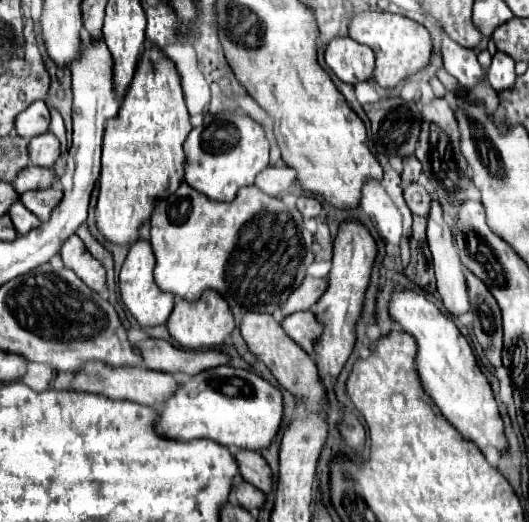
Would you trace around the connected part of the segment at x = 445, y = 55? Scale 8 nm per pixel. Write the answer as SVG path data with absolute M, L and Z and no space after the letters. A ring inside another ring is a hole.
M442 30L442 60L444 60L444 68L464 88L472 88L480 78L486 76L486 72L476 60L476 52L470 48L462 48L444 30Z

